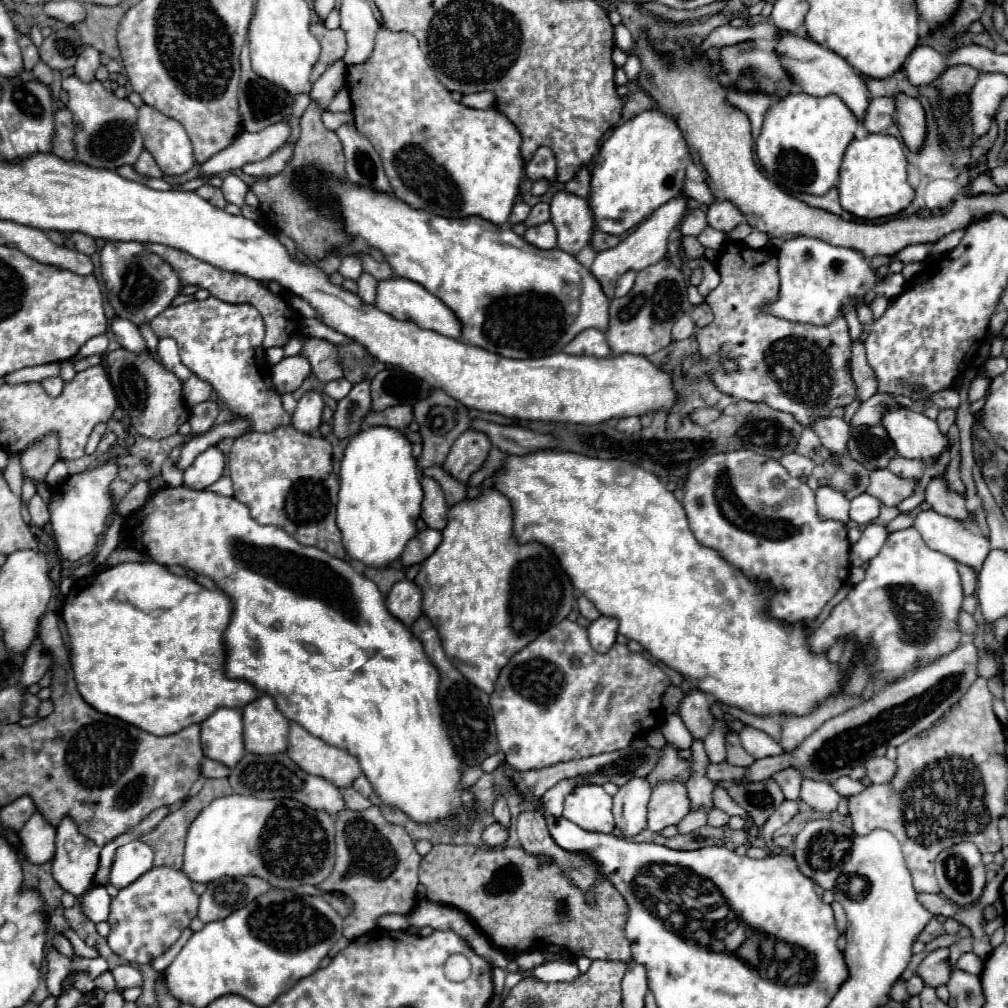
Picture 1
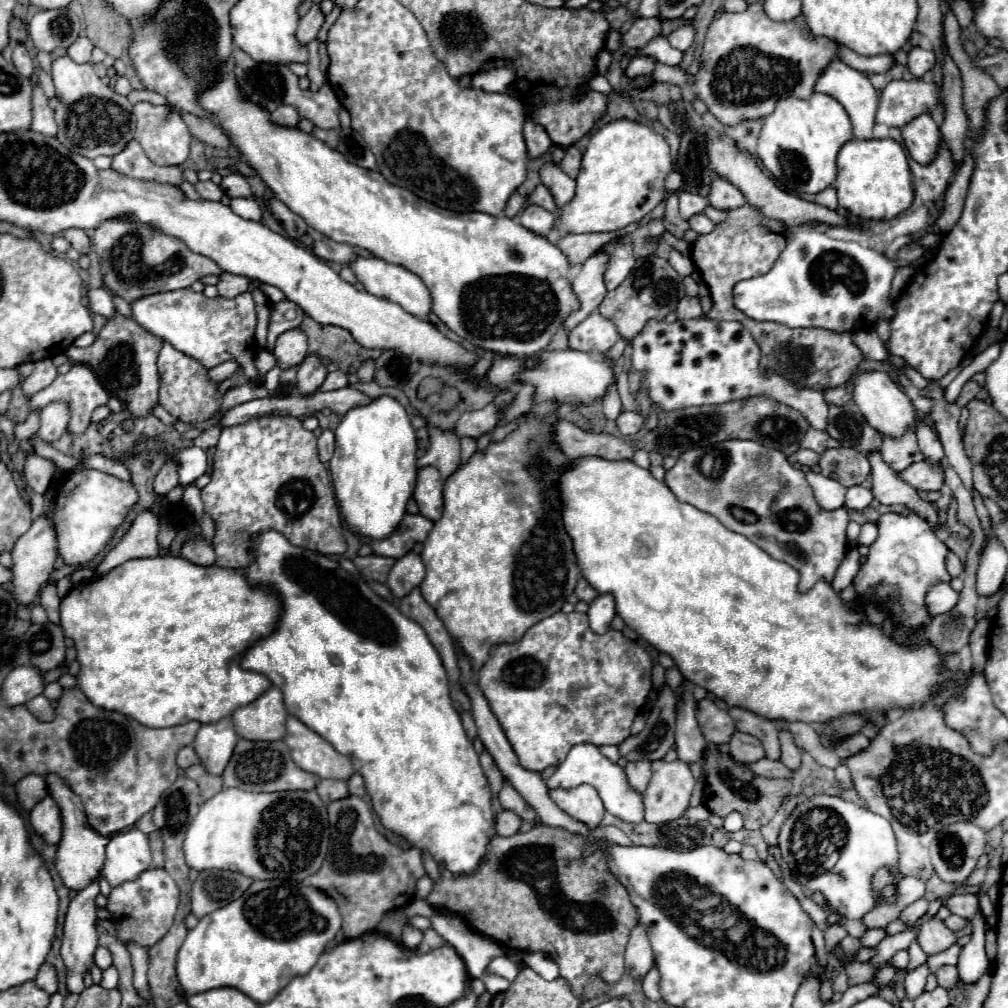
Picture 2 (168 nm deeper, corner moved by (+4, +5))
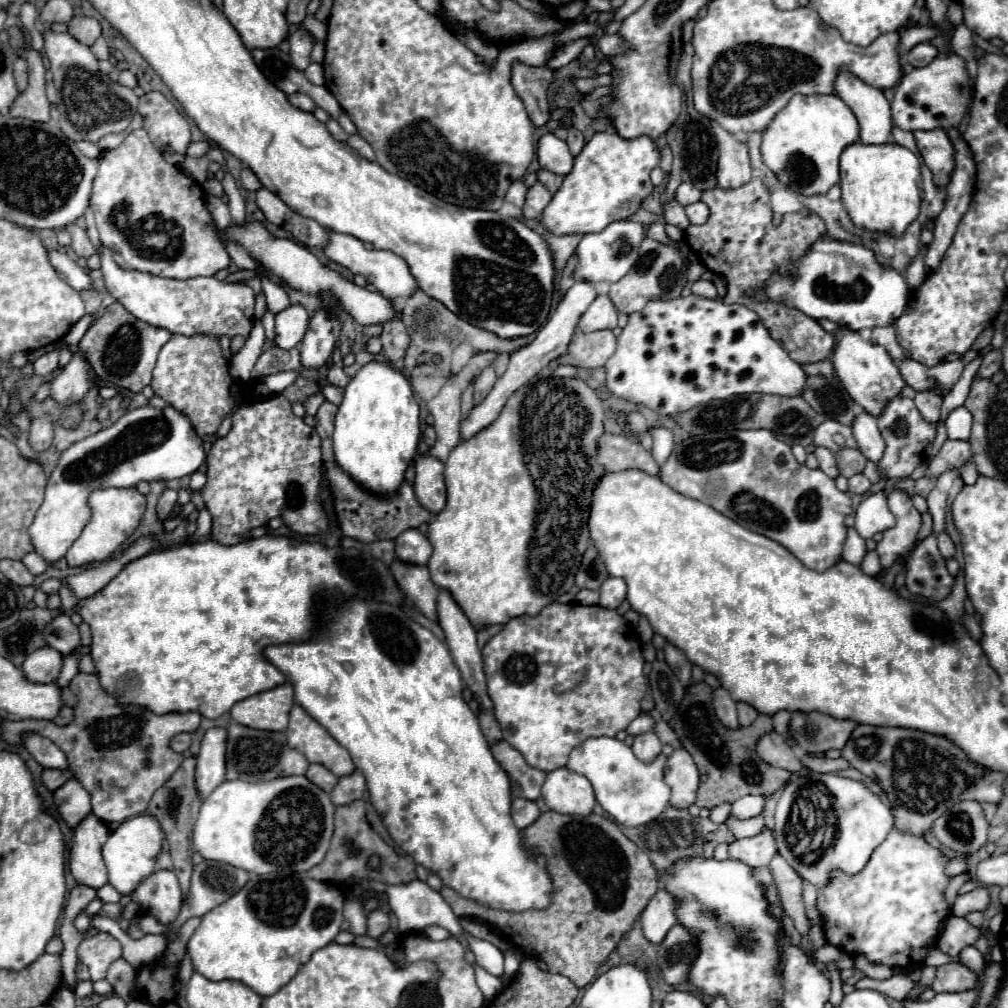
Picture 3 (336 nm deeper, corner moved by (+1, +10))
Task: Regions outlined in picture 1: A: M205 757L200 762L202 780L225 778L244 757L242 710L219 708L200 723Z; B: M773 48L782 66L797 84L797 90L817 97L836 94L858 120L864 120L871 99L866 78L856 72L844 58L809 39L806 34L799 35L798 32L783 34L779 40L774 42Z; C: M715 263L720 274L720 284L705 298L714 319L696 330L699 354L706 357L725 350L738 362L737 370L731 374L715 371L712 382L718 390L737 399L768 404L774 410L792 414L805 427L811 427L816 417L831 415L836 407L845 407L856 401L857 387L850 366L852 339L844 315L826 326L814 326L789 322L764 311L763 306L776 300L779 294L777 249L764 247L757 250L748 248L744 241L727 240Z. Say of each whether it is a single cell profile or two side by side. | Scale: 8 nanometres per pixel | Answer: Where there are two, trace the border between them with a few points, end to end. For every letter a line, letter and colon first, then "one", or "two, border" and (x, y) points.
A: two, border (205, 757), (219, 761), (231, 769)
B: one
C: one

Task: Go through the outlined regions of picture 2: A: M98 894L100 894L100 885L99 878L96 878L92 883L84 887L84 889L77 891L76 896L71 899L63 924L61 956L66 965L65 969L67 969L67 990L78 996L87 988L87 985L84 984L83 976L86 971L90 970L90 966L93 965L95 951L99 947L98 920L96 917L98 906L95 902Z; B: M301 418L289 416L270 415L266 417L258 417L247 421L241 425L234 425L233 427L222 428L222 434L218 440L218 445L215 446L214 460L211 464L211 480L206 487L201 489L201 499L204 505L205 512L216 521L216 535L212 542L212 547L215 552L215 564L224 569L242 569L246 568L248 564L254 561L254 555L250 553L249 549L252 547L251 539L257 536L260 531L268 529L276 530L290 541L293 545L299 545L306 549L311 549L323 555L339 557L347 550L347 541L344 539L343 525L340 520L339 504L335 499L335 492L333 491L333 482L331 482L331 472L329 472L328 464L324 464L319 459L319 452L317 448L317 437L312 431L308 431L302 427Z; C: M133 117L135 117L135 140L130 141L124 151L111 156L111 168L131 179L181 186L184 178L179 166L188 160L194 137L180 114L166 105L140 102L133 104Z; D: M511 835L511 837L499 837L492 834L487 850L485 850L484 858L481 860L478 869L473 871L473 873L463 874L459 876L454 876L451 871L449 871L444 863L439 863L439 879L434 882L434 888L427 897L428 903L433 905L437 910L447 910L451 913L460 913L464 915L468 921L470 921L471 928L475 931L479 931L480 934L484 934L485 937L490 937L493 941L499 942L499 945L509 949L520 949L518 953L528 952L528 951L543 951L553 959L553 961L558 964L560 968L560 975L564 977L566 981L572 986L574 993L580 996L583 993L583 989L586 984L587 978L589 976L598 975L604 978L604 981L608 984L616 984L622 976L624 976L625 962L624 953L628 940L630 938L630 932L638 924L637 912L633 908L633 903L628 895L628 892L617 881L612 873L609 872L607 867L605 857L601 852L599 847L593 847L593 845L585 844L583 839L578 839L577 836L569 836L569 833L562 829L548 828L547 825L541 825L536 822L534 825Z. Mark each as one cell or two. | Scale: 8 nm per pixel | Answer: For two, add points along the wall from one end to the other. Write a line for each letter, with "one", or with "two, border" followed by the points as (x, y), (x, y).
A: one
B: one
C: two, border (136, 140), (143, 152), (153, 162), (161, 165), (178, 166)
D: one

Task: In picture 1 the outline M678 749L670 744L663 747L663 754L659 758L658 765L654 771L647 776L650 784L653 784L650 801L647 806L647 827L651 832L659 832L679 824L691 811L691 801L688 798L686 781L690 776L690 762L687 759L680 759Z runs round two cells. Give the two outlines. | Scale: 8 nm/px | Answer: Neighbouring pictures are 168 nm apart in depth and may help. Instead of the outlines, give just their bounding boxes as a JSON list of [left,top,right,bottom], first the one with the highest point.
[[647,744,690,785],[647,779,691,832]]

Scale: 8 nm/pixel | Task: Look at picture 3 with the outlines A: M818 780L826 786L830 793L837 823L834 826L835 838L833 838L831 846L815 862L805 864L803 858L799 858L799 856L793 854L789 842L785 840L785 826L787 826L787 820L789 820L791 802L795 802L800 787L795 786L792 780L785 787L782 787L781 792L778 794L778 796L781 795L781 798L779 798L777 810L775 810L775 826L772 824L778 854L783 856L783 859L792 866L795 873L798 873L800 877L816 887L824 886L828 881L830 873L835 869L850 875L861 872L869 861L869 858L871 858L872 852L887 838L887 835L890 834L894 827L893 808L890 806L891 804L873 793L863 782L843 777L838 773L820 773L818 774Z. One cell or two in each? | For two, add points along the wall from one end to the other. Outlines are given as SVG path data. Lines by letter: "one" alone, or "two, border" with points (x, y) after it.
A: one

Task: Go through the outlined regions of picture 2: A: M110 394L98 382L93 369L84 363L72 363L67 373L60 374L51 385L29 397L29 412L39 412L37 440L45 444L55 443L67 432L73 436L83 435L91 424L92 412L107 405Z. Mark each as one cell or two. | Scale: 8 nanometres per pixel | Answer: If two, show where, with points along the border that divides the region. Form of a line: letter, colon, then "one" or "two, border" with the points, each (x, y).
A: two, border (39, 412), (55, 401), (65, 403), (68, 407), (67, 431)

